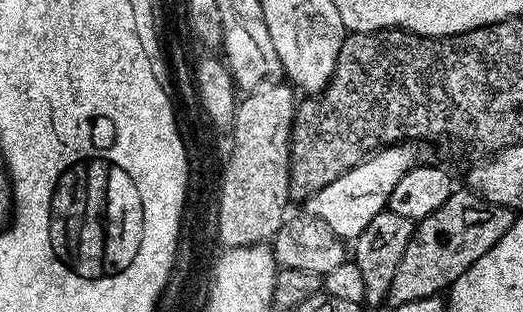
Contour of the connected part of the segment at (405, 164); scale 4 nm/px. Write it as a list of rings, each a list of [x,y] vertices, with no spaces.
[[[405,141],[380,148],[375,155],[363,159],[354,169],[342,173],[338,181],[330,181],[326,189],[318,189],[318,193],[311,195],[306,201],[307,214],[323,221],[341,239],[355,241],[362,229],[374,221],[377,213],[387,208],[390,193],[394,193],[394,185],[402,181],[410,168],[417,166],[416,147],[415,142]]]

